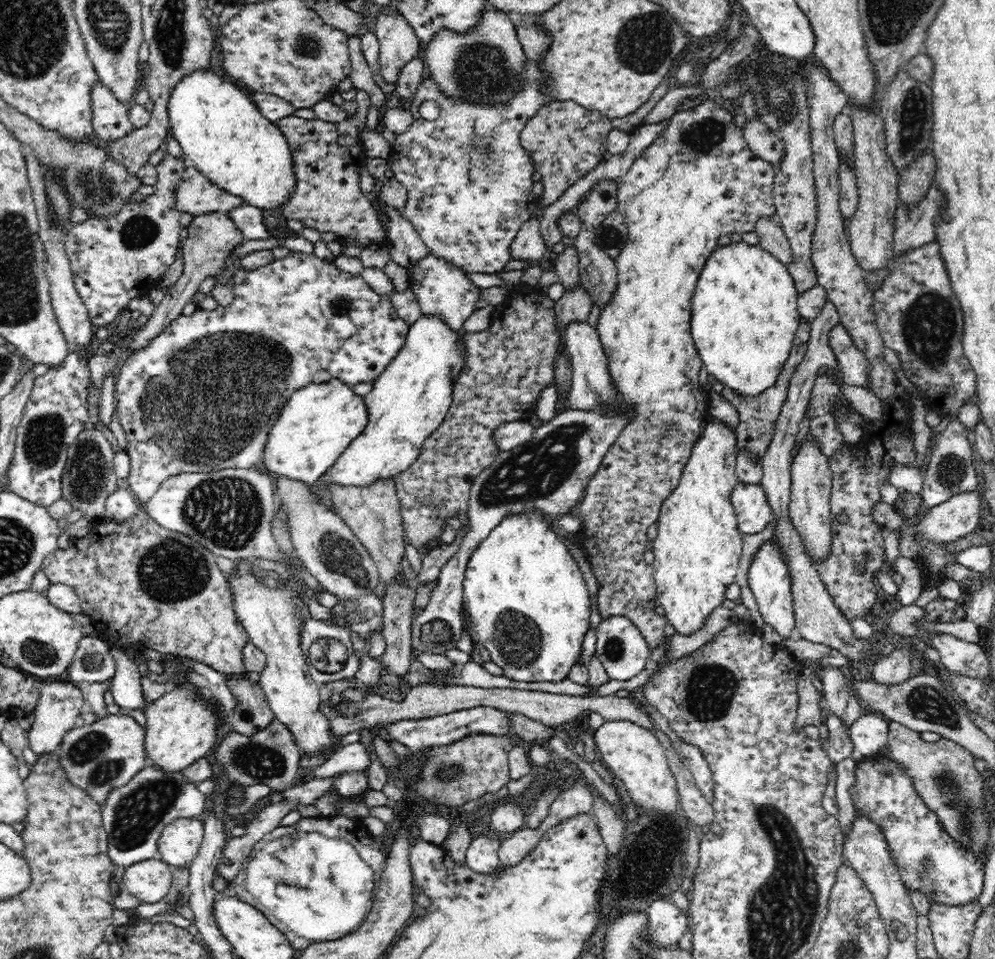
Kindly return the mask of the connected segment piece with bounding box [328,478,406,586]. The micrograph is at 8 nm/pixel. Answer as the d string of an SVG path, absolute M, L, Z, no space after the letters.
M380 478L368 486L342 486L328 484L332 506L341 520L365 546L379 570L379 580L385 586L402 578L402 558L404 558L404 526L395 491L395 479Z

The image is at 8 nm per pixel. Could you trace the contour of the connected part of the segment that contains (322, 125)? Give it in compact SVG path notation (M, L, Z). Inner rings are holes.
M363 90L357 91L356 114L337 123L318 118L307 120L296 115L277 120L282 134L292 151L296 190L281 206L287 219L300 220L306 228L318 232L334 232L341 238L348 238L355 244L368 245L388 238L386 225L379 219L369 197L360 190L360 172L364 169L366 155L359 145L358 133L366 128L366 113L371 98Z

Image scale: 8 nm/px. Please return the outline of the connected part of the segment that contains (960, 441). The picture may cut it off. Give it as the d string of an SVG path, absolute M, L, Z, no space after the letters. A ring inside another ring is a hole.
M957 419L936 437L932 460L925 472L922 495L922 507L932 508L937 504L946 502L954 493L973 491L978 488L978 476L974 468L973 460L976 458L974 446L968 440L969 430Z

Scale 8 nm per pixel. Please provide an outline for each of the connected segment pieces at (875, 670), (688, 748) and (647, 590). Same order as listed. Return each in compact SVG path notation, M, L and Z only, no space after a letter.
M912 645L895 649L888 656L880 658L872 668L872 680L878 684L900 684L910 678L910 652Z
M682 741L678 747L680 748L680 755L691 770L698 788L706 798L712 801L714 790L713 774L704 758L704 753L696 745L686 743L686 741Z
M714 96L708 100L701 100L696 104L692 104L676 114L673 114L669 121L667 122L667 127L654 139L654 142L647 146L640 156L634 159L628 172L621 176L618 180L618 191L617 191L617 211L624 215L624 220L626 227L628 227L628 232L626 240L621 248L618 256L615 258L616 269L618 269L618 284L616 284L616 290L610 298L610 302L601 309L601 315L599 316L599 321L595 327L596 332L600 335L600 342L604 345L604 351L606 351L606 357L608 357L608 369L610 369L610 375L612 375L612 381L614 381L614 386L617 389L617 404L614 407L602 407L600 410L601 415L608 414L608 411L618 411L619 414L626 414L628 410L635 410L635 416L631 419L631 422L622 430L622 433L618 436L616 442L610 446L609 452L603 459L602 465L594 478L588 482L586 486L586 494L582 498L580 504L572 506L568 513L573 512L577 518L582 520L582 529L578 535L578 543L584 549L585 555L589 558L591 569L593 570L594 576L598 579L600 583L600 588L598 588L598 596L596 596L596 605L598 605L598 611L602 617L608 618L609 616L620 615L626 616L630 619L638 629L650 650L655 649L664 638L664 625L667 620L664 617L660 617L654 611L654 602L658 601L658 593L656 584L654 584L652 565L644 562L644 552L646 552L646 542L648 527L658 521L658 516L660 514L660 508L662 508L662 502L674 492L674 488L678 486L680 482L680 476L682 476L682 471L685 470L686 464L690 459L692 450L694 449L694 442L698 440L702 423L705 422L707 417L708 409L708 396L707 392L701 387L698 381L698 373L700 368L702 368L702 359L700 358L699 352L695 347L692 335L691 335L691 298L694 294L696 284L698 282L698 276L706 264L706 260L710 258L710 254L718 248L718 238L720 236L728 236L729 234L744 234L744 232L752 232L756 222L762 218L762 216L767 216L768 218L773 218L776 215L776 207L774 207L774 179L776 167L774 165L767 163L762 157L755 155L750 148L748 148L748 143L744 138L743 131L734 122L734 114L731 114L727 109L718 105L714 101Z

